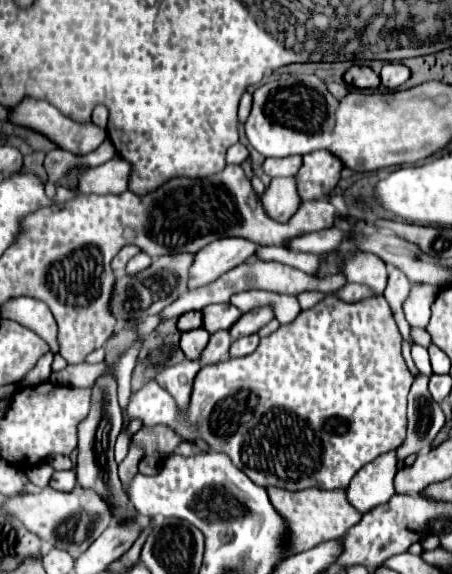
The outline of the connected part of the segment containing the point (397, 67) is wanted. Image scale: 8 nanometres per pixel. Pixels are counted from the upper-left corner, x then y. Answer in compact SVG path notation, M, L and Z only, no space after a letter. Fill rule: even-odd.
M387 62L381 70L381 84L389 90L397 90L401 84L405 84L409 80L411 72L407 66L403 66L401 62Z

